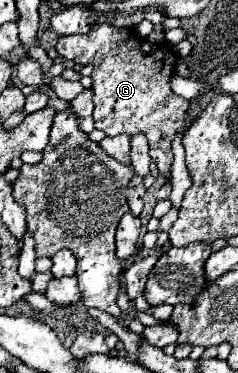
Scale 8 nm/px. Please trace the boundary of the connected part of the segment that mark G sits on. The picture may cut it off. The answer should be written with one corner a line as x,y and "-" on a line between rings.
98,23
88,31
88,35
68,35
60,37
56,43
60,57
72,59
80,65
92,65
94,79
94,123
108,137
126,133
136,135
144,133
150,143
150,157
154,159
162,177
170,179
172,169
172,149
170,143
176,131
184,125
186,111
190,103
178,97
170,89
170,79
178,57
170,45
150,43
148,39
138,37
132,29
116,29
106,23

